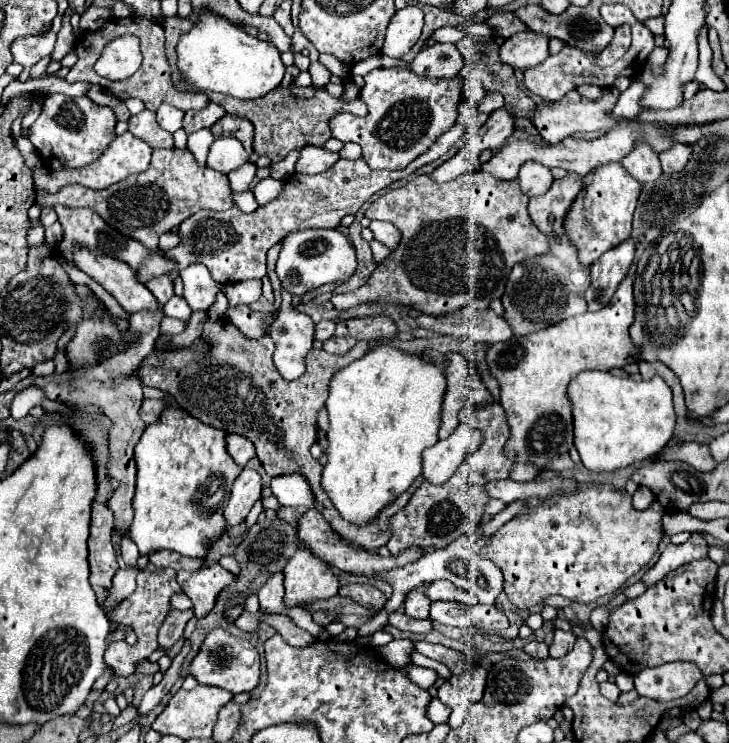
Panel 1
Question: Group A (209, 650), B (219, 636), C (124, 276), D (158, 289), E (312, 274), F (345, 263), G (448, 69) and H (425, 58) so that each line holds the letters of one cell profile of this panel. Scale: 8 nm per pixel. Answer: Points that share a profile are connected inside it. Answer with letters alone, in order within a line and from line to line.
A B
C
D
E F
G H

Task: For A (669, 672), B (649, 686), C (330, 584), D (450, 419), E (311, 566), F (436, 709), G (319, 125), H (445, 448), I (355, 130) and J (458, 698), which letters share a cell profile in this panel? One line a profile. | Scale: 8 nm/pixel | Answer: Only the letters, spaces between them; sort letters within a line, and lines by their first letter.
A B
C E
D
F
G
H
I
J

